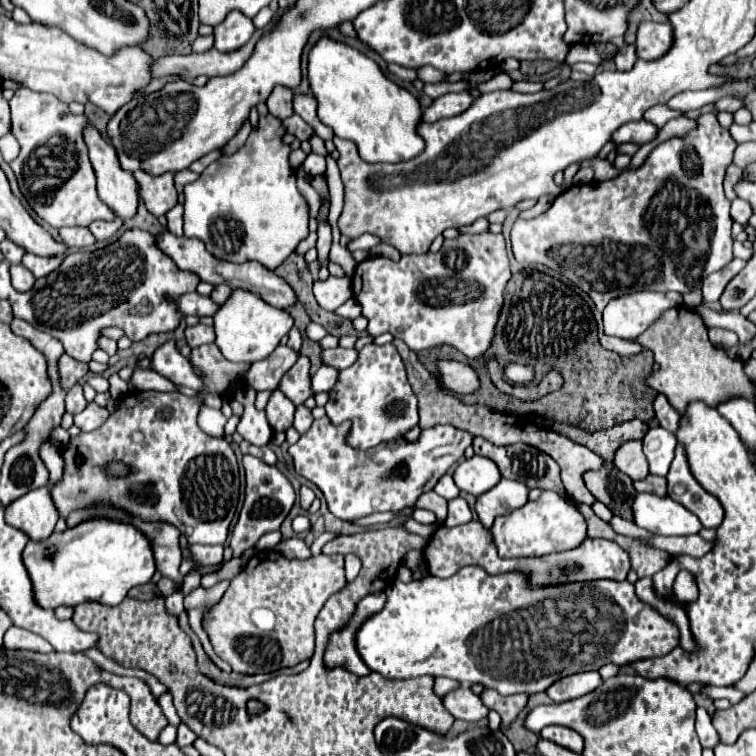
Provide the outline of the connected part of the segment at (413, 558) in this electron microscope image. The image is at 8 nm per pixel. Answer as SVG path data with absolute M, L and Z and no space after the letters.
M411 550L406 554L403 560L405 565L413 572L413 578L421 578L421 576L423 576L422 570L419 567L421 557L422 552L419 552L419 550Z

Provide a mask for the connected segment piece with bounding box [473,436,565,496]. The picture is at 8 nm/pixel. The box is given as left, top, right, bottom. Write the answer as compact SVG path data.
M473 438L473 450L475 454L483 454L487 458L491 458L497 466L499 466L499 472L503 478L509 478L509 480L517 480L517 482L523 482L525 486L529 488L541 488L541 490L553 490L557 492L559 496L565 496L565 488L561 484L561 478L559 478L559 466L557 462L547 456L545 452L539 452L537 448L529 446L529 444L511 444L511 446L495 446L491 444L489 440L485 438Z

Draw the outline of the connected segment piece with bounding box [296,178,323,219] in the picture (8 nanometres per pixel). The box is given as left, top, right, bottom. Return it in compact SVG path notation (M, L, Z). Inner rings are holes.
M297 178L296 183L300 193L309 204L310 216L316 219L323 200L317 191L304 179Z

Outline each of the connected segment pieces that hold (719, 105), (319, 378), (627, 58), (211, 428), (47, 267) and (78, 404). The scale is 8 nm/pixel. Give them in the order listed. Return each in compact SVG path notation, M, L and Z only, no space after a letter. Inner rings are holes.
M725 96L725 98L721 98L719 102L715 102L715 110L717 112L721 112L721 110L725 110L725 112L735 112L735 110L739 110L741 108L741 102L737 100L737 98L733 98L733 96Z
M321 366L313 378L311 378L311 384L313 384L313 392L329 392L333 386L335 386L335 380L339 378L339 370L333 368L333 366Z
M627 46L627 48L619 50L613 60L615 60L615 64L617 64L617 70L631 70L633 64L637 62L635 48L633 48L633 46Z
M203 404L198 414L198 425L211 436L224 436L225 422L227 418L220 409L214 409Z
M25 254L23 260L21 260L21 264L23 264L27 270L31 270L31 274L33 274L35 278L43 278L43 276L51 274L55 268L59 268L61 260L63 260L63 258L59 258L59 256L43 258L43 256L35 256L35 254Z
M75 384L75 386L69 390L69 394L67 394L67 412L69 412L69 414L77 414L77 412L81 412L85 406L87 406L87 402L85 402L83 388L81 388L79 384Z

